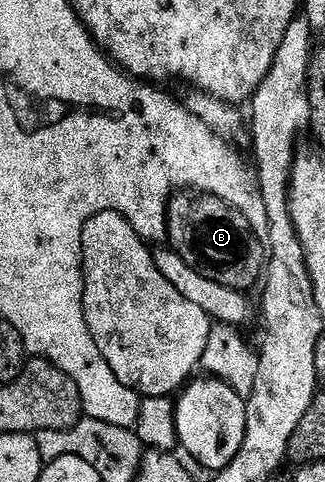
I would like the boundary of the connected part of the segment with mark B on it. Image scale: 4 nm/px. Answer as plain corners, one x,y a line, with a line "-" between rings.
200,190
180,191
169,202
165,229
168,245
187,260
199,276
207,276
207,280
215,280
215,284
242,292
252,291
252,286
262,281
267,265
263,242
253,234
244,209
234,203
219,200
219,196
203,194

